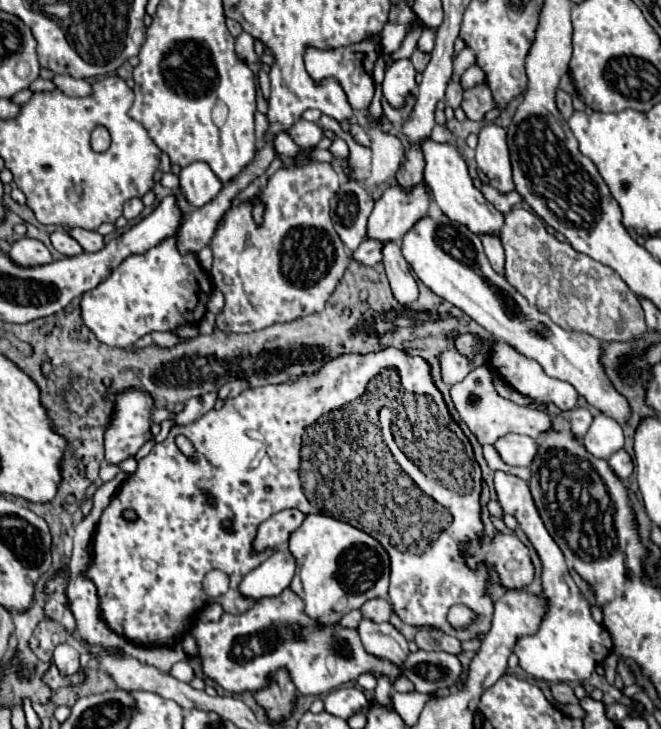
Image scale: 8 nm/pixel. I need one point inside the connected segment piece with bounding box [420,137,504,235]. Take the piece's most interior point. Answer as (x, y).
(445, 172)

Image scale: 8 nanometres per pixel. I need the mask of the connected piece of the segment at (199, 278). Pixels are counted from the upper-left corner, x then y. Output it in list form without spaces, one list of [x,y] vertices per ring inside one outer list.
[[[172,235],[144,255],[126,257],[108,279],[86,291],[80,299],[80,315],[98,341],[110,347],[128,349],[142,335],[154,331],[174,331],[182,325],[196,327],[206,315],[210,295],[212,279],[200,267],[196,253],[180,253],[176,235]]]

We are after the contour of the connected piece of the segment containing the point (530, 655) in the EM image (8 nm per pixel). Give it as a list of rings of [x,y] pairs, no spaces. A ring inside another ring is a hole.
[[[496,471],[494,485],[496,485],[498,501],[504,509],[504,513],[510,513],[518,519],[520,527],[524,529],[524,533],[532,541],[534,549],[538,551],[542,567],[544,567],[542,595],[548,599],[548,613],[546,613],[538,633],[518,639],[514,653],[520,659],[520,667],[526,673],[534,675],[536,679],[544,679],[550,683],[586,681],[594,673],[596,665],[600,665],[610,655],[610,651],[612,651],[610,633],[592,619],[590,603],[586,601],[586,597],[576,587],[574,579],[570,577],[570,571],[566,567],[566,561],[564,561],[560,547],[556,545],[556,541],[546,531],[546,527],[538,515],[538,509],[534,507],[534,499],[530,495],[528,483],[516,475]]]

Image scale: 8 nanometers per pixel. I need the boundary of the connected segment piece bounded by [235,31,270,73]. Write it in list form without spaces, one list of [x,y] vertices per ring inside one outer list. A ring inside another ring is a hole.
[[[243,31],[236,38],[235,51],[238,57],[240,57],[240,59],[242,59],[247,64],[250,64],[251,62],[260,63],[263,66],[262,69],[269,73],[270,66],[262,63],[258,55],[256,55],[254,51],[254,38],[250,34]]]

